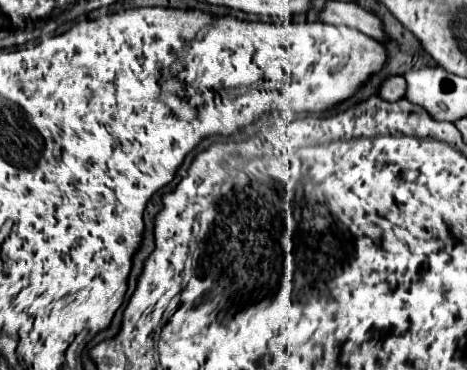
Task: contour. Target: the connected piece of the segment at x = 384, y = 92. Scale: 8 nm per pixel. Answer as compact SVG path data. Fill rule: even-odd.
M389 75L379 87L379 97L385 101L395 101L395 99L403 97L403 91L405 91L403 77L401 75Z

